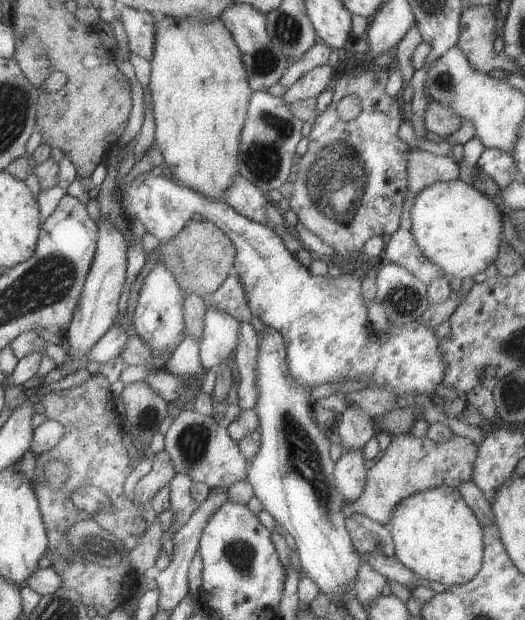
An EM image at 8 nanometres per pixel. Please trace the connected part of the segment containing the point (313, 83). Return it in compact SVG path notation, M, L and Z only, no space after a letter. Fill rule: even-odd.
M323 64L298 77L279 97L288 105L295 100L316 98L329 85L334 71L332 66Z

